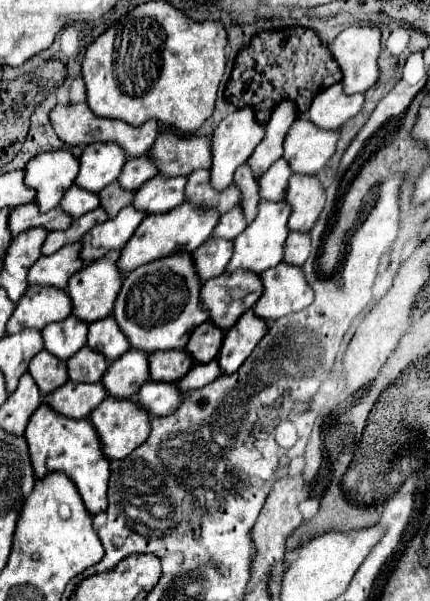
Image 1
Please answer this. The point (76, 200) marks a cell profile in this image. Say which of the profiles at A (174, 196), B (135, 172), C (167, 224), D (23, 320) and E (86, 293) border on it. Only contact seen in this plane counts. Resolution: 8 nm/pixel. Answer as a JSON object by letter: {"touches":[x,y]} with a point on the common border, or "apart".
{"A":"apart","B":"apart","C":"apart","D":"apart","E":"apart"}

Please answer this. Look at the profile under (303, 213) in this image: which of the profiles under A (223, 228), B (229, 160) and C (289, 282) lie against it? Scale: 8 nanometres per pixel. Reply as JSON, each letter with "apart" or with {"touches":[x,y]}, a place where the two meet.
{"A":"apart","B":"apart","C":"apart"}

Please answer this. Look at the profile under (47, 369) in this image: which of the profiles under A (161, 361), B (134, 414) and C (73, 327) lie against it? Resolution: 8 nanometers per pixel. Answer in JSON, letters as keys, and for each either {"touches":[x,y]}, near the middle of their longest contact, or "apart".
{"A":"apart","B":"apart","C":{"touches":[54,355]}}

